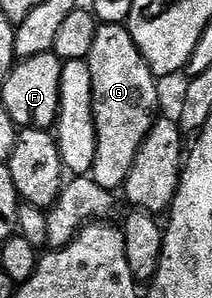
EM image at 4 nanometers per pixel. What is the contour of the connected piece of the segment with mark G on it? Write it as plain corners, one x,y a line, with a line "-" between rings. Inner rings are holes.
101,24
87,59
93,84
93,119
97,129
97,152
91,176
103,188
114,192
124,187
143,142
156,124
161,110
159,79
151,72
143,52
131,40
125,24

